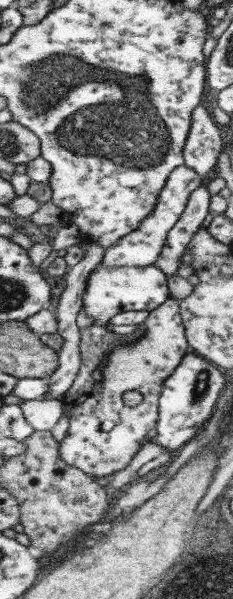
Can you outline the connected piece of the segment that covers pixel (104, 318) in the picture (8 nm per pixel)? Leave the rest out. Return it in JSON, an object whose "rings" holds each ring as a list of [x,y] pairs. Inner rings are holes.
{"rings":[[[101,263],[93,272],[88,286],[88,292],[85,293],[84,309],[87,314],[96,320],[97,325],[108,326],[115,315],[129,310],[155,310],[163,306],[172,296],[170,289],[170,280],[167,280],[167,273],[161,270],[156,264],[142,267],[110,267]]]}

